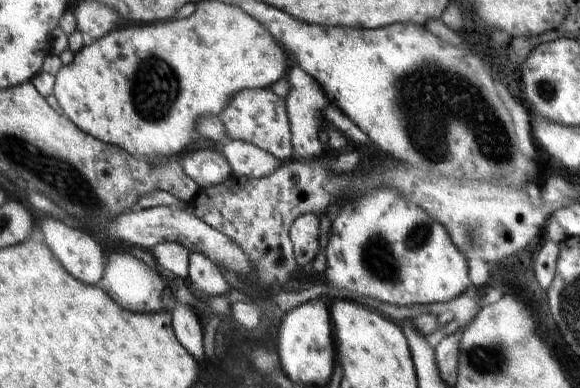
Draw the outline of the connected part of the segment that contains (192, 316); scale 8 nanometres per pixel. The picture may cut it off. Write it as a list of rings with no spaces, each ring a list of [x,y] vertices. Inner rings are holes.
[[[177,302],[171,311],[172,328],[179,344],[185,348],[199,364],[204,366],[204,336],[200,324],[199,312],[185,304]]]

